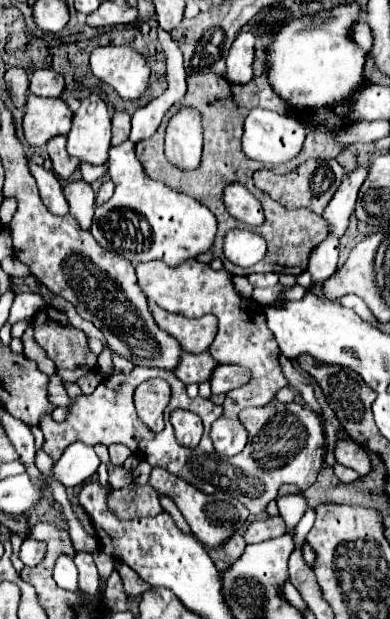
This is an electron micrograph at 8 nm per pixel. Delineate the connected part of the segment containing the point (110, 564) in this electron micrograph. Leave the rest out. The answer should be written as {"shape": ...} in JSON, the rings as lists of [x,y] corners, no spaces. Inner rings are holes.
{"shape":[[[95,550],[95,552],[93,552],[93,558],[95,558],[95,564],[97,564],[97,568],[99,568],[99,576],[109,578],[109,574],[111,574],[113,568],[115,568],[115,560],[113,560],[111,556],[103,554],[101,550]]]}

